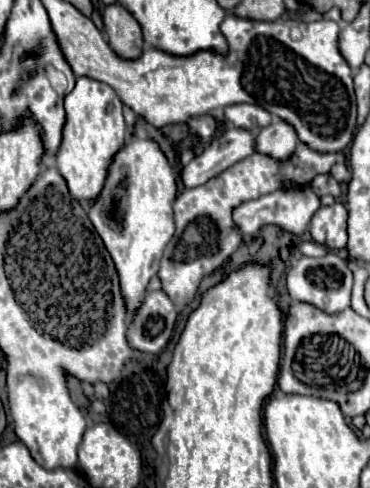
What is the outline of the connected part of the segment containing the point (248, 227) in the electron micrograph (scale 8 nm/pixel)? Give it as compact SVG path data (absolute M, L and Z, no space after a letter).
M288 187L288 189L274 191L270 195L262 195L258 199L238 205L234 209L234 221L244 235L254 235L264 225L276 225L276 227L300 237L310 229L310 221L318 209L320 209L320 199L310 187Z

